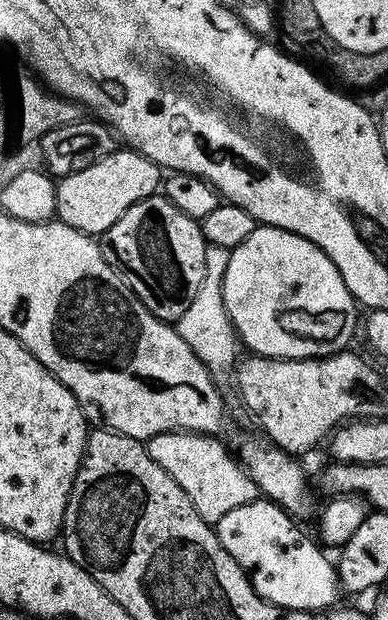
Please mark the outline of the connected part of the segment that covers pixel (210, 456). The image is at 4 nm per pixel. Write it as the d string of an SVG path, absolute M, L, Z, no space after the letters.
M188 432L156 434L147 442L150 456L172 476L179 488L183 488L183 492L187 492L191 504L195 504L195 512L210 524L227 516L231 508L239 508L239 504L255 502L259 498L257 485L249 479L245 467L217 442L220 441L216 437Z

